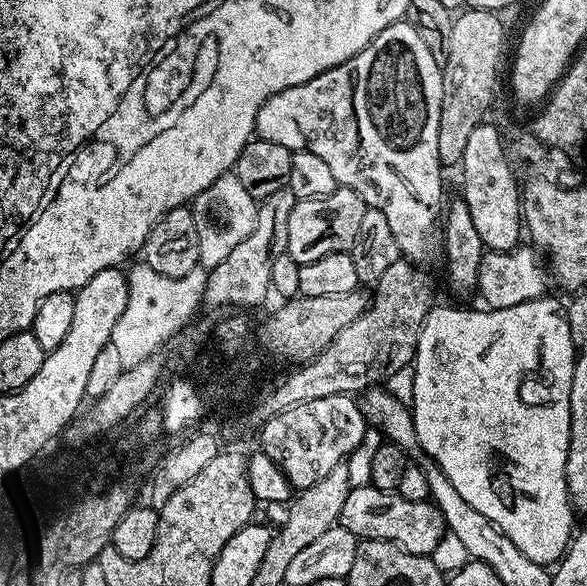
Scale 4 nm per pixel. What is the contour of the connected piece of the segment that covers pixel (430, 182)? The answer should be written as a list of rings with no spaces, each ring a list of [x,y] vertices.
[[[402,19],[386,26],[386,30],[382,30],[382,34],[367,41],[360,52],[348,57],[346,62],[342,62],[314,78],[303,80],[302,86],[290,86],[278,94],[274,94],[266,102],[262,102],[262,110],[258,110],[256,119],[255,135],[266,142],[278,142],[278,146],[286,146],[292,153],[318,154],[318,158],[322,158],[322,162],[326,162],[326,166],[330,166],[330,174],[334,174],[339,187],[349,188],[350,191],[356,192],[363,198],[367,207],[377,208],[382,210],[382,214],[386,214],[386,222],[390,222],[390,231],[394,234],[394,239],[398,241],[401,257],[413,262],[425,262],[424,260],[430,259],[435,252],[437,255],[442,244],[441,237],[438,235],[438,221],[442,216],[442,201],[445,199],[444,180],[440,177],[442,165],[438,158],[438,118],[441,114],[442,65],[434,62],[434,54],[430,54],[430,50],[426,50],[426,42],[422,42],[418,30],[414,30],[414,26],[408,23],[407,19]]]

